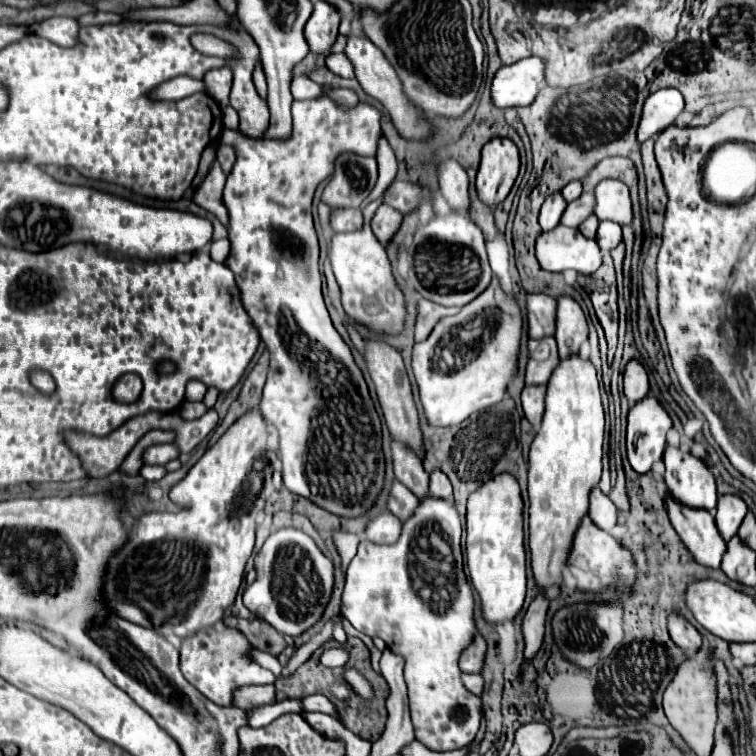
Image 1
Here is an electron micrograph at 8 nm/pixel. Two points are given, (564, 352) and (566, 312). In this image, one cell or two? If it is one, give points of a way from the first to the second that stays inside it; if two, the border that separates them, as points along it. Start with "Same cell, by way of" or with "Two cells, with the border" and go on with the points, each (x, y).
Same cell, by way of (562, 346)

